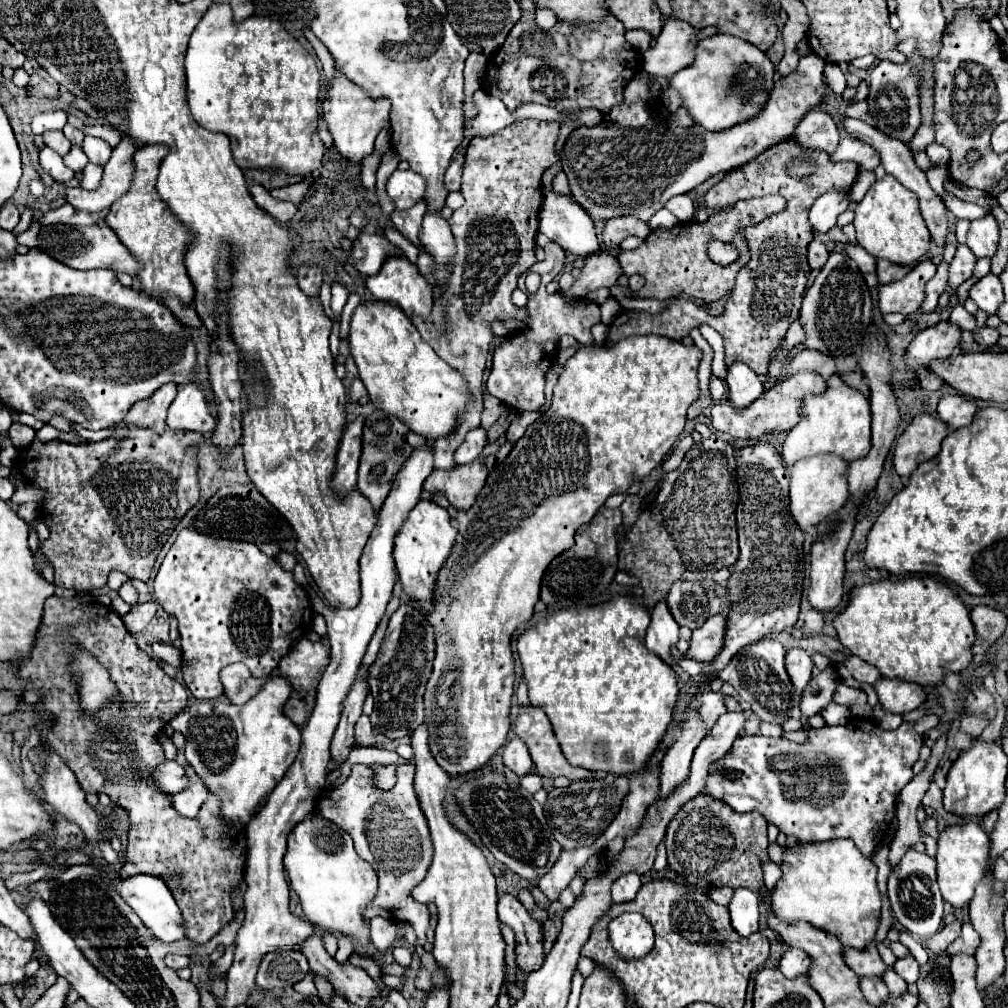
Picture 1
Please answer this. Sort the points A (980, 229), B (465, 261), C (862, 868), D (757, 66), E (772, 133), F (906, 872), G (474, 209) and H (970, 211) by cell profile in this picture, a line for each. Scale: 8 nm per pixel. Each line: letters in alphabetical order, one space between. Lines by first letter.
A
B G
C
D
E
F
H

